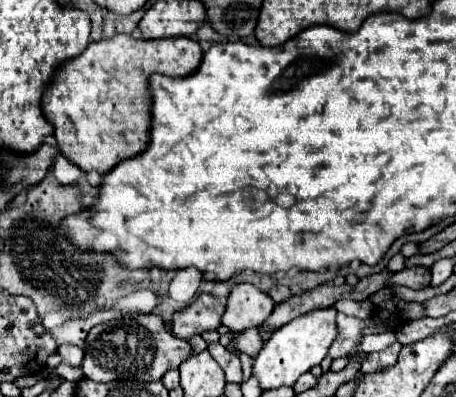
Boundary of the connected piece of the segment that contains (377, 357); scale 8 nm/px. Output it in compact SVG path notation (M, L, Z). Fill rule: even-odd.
M395 341L395 343L389 345L385 351L369 353L367 359L365 359L363 365L361 365L361 371L363 371L363 373L375 373L375 371L379 371L379 369L383 369L383 367L387 367L387 365L393 365L393 363L397 361L397 355L399 355L401 347L403 347L403 345Z

